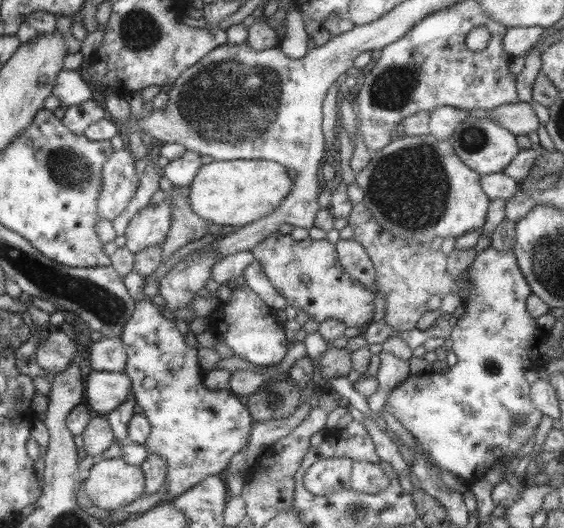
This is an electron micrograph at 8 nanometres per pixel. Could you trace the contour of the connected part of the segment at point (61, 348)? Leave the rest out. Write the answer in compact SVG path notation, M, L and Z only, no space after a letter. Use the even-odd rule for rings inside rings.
M68 331L49 332L48 336L38 343L34 358L42 370L57 375L70 365L74 353L76 347Z

